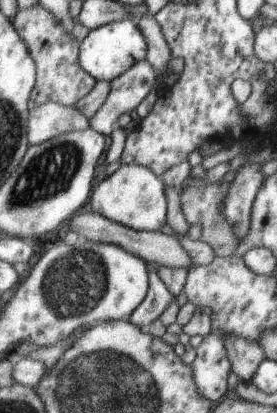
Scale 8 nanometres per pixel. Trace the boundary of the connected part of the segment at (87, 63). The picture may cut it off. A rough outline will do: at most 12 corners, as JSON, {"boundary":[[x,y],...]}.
{"boundary":[[135,18],[90,30],[79,63],[112,81],[146,57]]}

